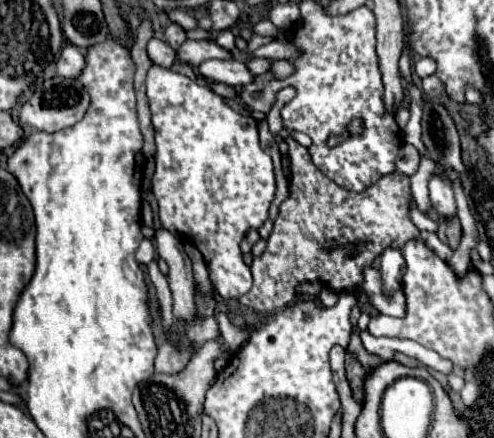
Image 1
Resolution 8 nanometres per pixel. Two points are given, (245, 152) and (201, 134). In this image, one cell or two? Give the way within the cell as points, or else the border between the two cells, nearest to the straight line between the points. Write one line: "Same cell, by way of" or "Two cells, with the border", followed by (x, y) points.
Same cell, by way of (243, 149), (239, 134)

